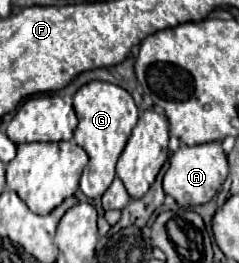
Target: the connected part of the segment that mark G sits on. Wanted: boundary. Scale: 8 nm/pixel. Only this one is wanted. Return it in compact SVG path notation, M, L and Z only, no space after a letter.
M91 81L91 83L83 85L73 95L73 109L79 117L79 125L75 129L73 139L89 155L89 163L83 169L79 185L81 185L81 191L89 199L95 199L107 191L107 187L111 185L111 181L115 177L117 159L123 153L127 139L131 135L131 129L137 123L139 109L137 109L133 97L123 87L107 83L107 81Z

